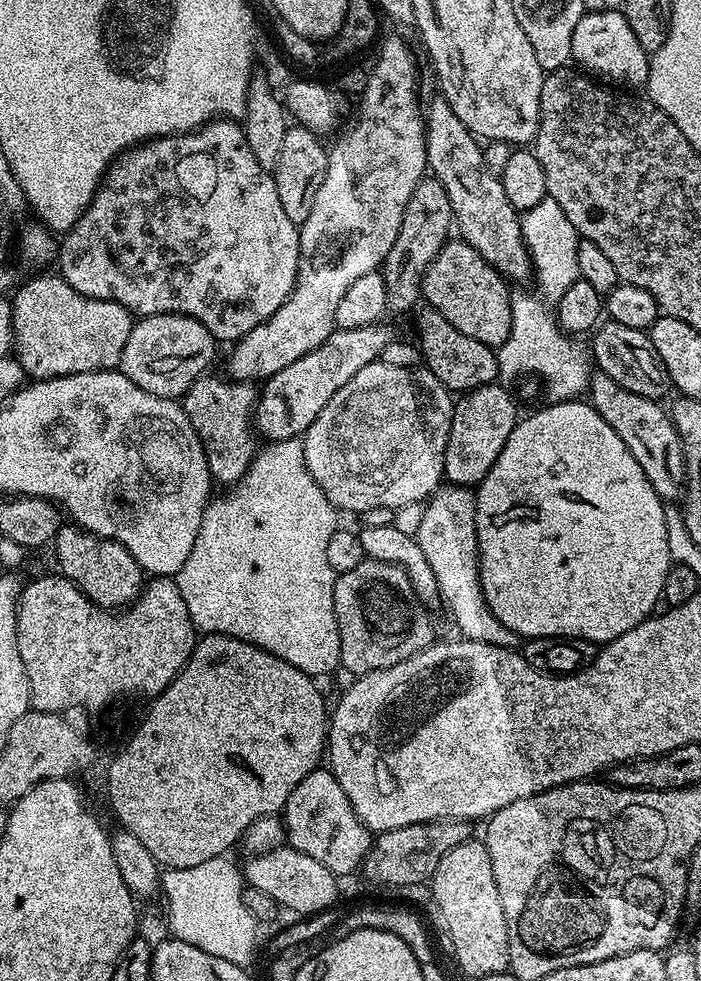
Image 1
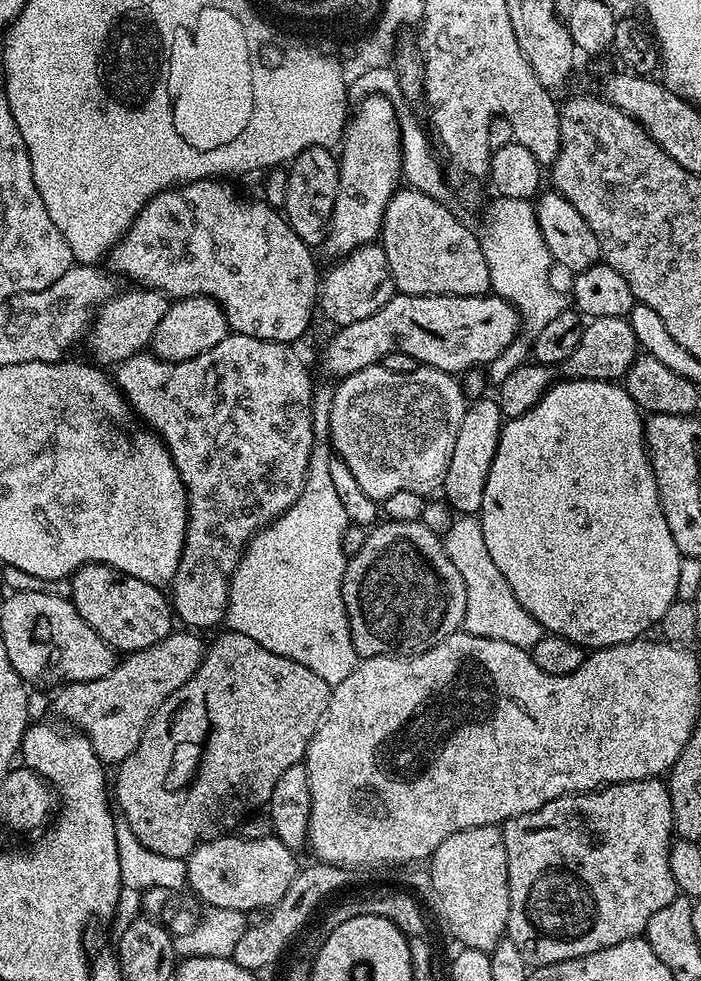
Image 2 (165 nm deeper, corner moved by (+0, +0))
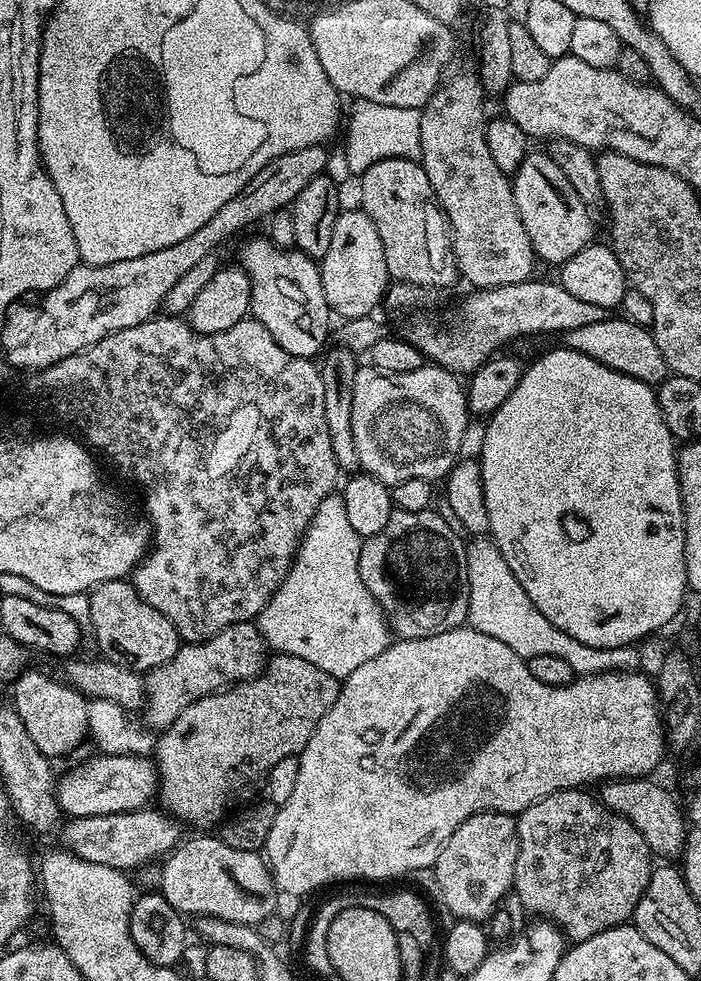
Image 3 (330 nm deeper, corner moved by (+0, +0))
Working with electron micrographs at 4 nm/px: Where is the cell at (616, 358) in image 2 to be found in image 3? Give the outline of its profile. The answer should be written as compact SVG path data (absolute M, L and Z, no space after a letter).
M609 316L600 322L567 333L566 338L577 351L582 351L588 357L628 377L638 378L640 381L659 382L669 375L665 359L658 344L654 342L651 331L645 325L635 324L627 318Z

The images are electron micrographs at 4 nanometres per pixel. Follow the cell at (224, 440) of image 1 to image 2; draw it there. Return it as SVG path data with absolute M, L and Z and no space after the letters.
M230 334L218 342L210 350L190 358L186 362L171 364L168 360L160 360L145 350L126 358L122 363L115 365L114 379L116 387L124 395L128 405L132 407L135 415L151 431L160 437L161 442L168 447L170 458L174 458L174 466L178 466L178 474L184 483L184 489L188 495L188 525L186 526L186 538L182 546L182 558L178 562L178 570L170 582L172 588L170 603L181 625L192 630L200 628L212 628L216 623L225 619L228 610L228 579L234 574L238 562L242 558L244 549L248 547L252 537L267 524L277 520L287 508L296 504L298 494L304 489L304 482L308 477L308 463L312 453L314 442L314 430L312 429L314 417L312 417L312 378L308 374L308 368L292 353L293 349L287 344L279 344L273 340L259 340L249 336Z

